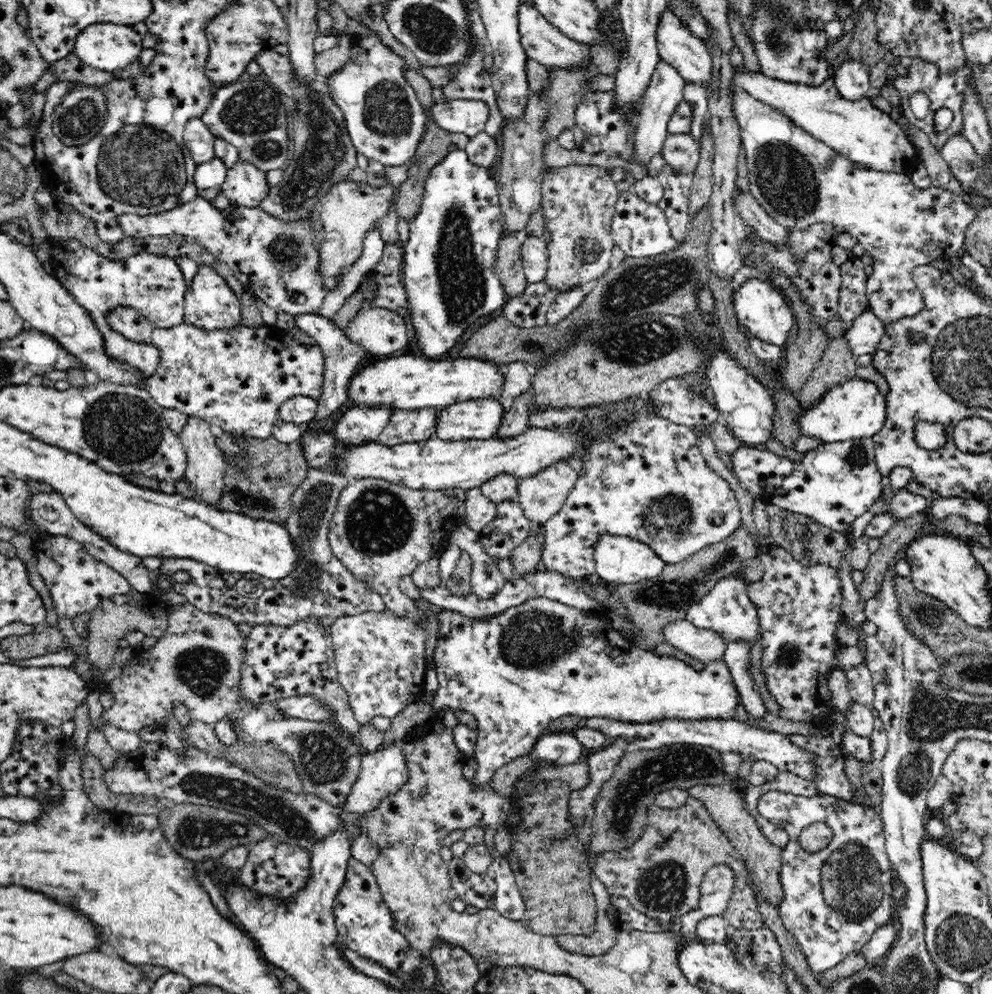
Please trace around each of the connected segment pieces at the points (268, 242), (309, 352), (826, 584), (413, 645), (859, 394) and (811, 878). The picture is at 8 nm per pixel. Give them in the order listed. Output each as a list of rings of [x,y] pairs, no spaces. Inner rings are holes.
[[[198,196],[166,213],[150,216],[126,214],[119,222],[126,237],[182,235],[194,238],[214,255],[215,260],[226,262],[232,268],[245,291],[275,311],[282,310],[293,316],[316,314],[326,296],[319,276],[319,254],[314,246],[319,225],[309,216],[296,222],[283,222],[258,207],[233,203],[226,210],[218,211],[212,201]]]
[[[118,308],[108,314],[109,325],[128,339],[156,343],[161,352],[161,361],[154,374],[148,376],[145,388],[162,408],[162,416],[170,430],[177,435],[182,432],[188,417],[198,417],[211,426],[232,431],[238,435],[262,440],[273,435],[273,426],[278,419],[279,406],[294,395],[306,395],[318,399],[322,394],[324,360],[318,345],[305,345],[295,341],[276,325],[248,327],[232,330],[205,332],[185,322],[169,329],[151,326],[146,317],[139,316],[132,308]]]
[[[777,546],[759,551],[758,558],[764,566],[763,578],[747,587],[762,628],[760,668],[765,674],[766,688],[780,706],[778,716],[821,725],[828,712],[836,712],[831,705],[828,674],[834,670],[846,673],[864,663],[864,656],[856,645],[838,647],[836,644],[838,623],[845,618],[841,610],[842,582],[838,569],[828,564],[803,566],[789,551]],[[780,592],[792,601],[790,614],[780,614],[770,605]]]
[[[389,610],[386,613],[363,613],[354,617],[342,617],[330,626],[330,641],[334,649],[335,665],[340,685],[349,698],[349,706],[359,724],[366,725],[374,717],[391,719],[403,708],[422,701],[426,693],[424,674],[426,662],[426,638],[424,629],[407,618],[400,618]]]
[[[854,377],[837,383],[811,407],[801,408],[797,425],[802,435],[826,443],[844,442],[855,438],[873,437],[885,425],[887,412],[885,396],[878,391],[878,387],[870,381]]]
[[[818,789],[813,795],[766,793],[758,801],[757,809],[766,818],[766,822],[783,828],[790,837],[781,849],[781,885],[785,889],[785,898],[778,912],[786,930],[798,941],[811,971],[818,976],[824,970],[840,964],[848,954],[860,951],[875,930],[893,919],[892,912],[896,907],[892,897],[894,874],[885,849],[881,813],[875,807],[852,803]],[[813,822],[824,822],[832,829],[834,836],[824,849],[809,853],[802,849],[798,838],[802,830]]]

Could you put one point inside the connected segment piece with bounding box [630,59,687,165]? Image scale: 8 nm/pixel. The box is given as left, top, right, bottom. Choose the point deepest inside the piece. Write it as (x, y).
(664, 94)

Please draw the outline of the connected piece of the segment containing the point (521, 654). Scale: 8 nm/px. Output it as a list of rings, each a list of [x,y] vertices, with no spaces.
[[[533,597],[526,602],[511,606],[492,618],[484,620],[475,620],[467,618],[460,612],[441,609],[437,612],[439,620],[442,622],[442,628],[438,630],[438,640],[433,652],[433,662],[440,686],[435,692],[435,698],[430,703],[438,712],[444,708],[460,709],[470,712],[476,717],[478,722],[477,741],[475,742],[472,756],[476,758],[476,772],[473,776],[474,783],[488,783],[494,776],[494,773],[501,767],[518,758],[530,754],[537,737],[543,734],[543,731],[551,727],[553,720],[562,718],[562,716],[574,715],[585,719],[594,717],[613,718],[615,721],[634,722],[642,724],[654,724],[660,720],[680,720],[680,721],[704,721],[704,720],[732,720],[732,712],[742,702],[740,694],[732,681],[732,675],[728,671],[723,658],[714,660],[706,664],[706,667],[700,671],[685,662],[672,657],[663,657],[657,655],[654,650],[646,651],[641,649],[638,644],[628,640],[620,633],[609,620],[609,616],[601,615],[599,612],[579,610],[578,607],[562,604],[553,599],[545,597]]]

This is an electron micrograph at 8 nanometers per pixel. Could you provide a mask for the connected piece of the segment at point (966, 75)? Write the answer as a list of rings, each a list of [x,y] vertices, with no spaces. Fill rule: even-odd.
[[[914,58],[913,61],[907,62],[908,74],[906,76],[896,76],[892,80],[892,85],[896,87],[896,91],[898,91],[898,95],[900,95],[899,103],[900,106],[897,110],[901,111],[908,121],[912,124],[912,126],[921,129],[930,137],[930,144],[934,146],[935,149],[941,151],[942,146],[946,144],[946,142],[950,141],[951,137],[960,135],[963,133],[963,113],[962,108],[965,104],[964,94],[966,90],[969,88],[969,85],[973,82],[973,70],[969,68],[968,65],[962,66],[962,70],[957,70],[957,72],[953,72],[952,75],[943,75],[934,65],[928,65],[927,62],[922,62],[919,58]],[[914,92],[924,92],[928,99],[930,100],[930,112],[926,118],[922,121],[918,121],[916,117],[914,117],[914,113],[912,113],[910,107],[910,96],[914,94]],[[939,111],[947,111],[954,114],[954,120],[949,125],[949,128],[941,134],[936,134],[934,125],[934,115]]]

